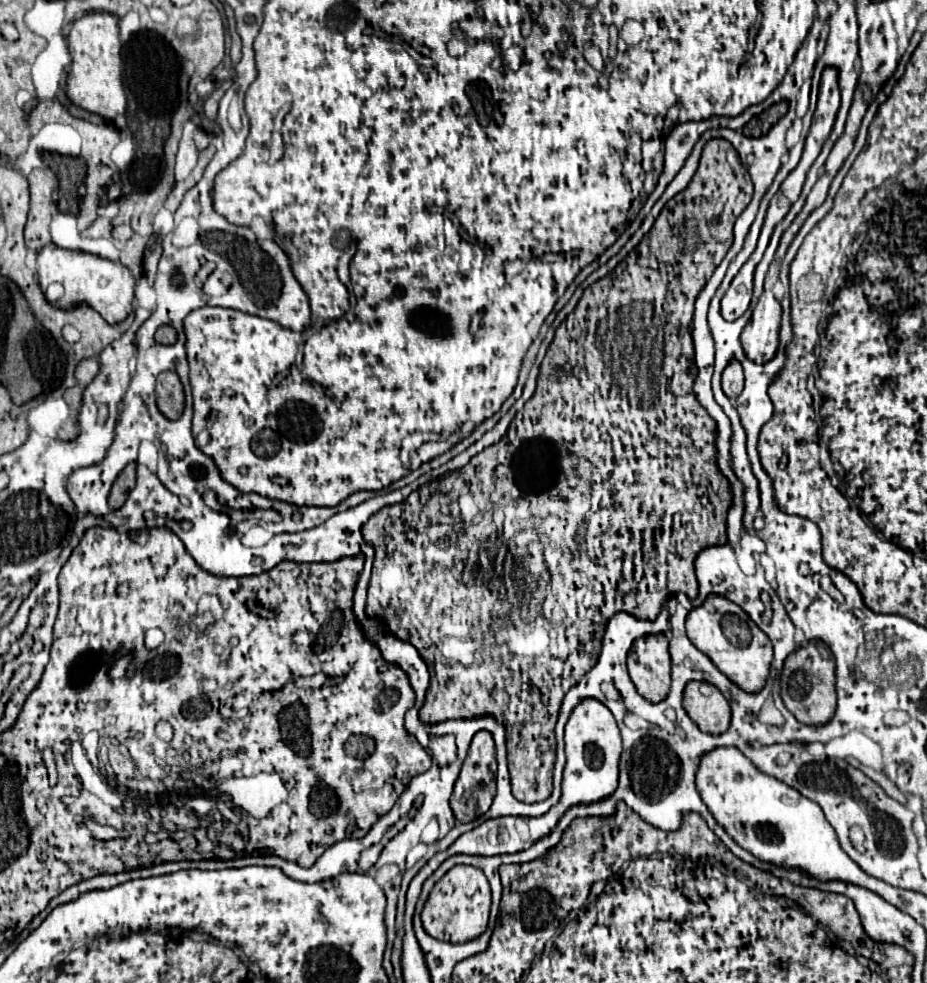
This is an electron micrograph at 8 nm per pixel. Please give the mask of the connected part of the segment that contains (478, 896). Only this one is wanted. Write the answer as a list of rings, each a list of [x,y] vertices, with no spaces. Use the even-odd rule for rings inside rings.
[[[470,865],[452,867],[432,889],[424,911],[422,925],[428,935],[450,943],[464,943],[486,931],[490,913],[490,885],[486,875]]]

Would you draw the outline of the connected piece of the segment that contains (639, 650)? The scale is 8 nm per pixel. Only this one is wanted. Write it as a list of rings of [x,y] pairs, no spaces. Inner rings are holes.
[[[664,633],[646,635],[634,641],[634,657],[628,657],[628,673],[638,693],[652,703],[662,701],[670,691],[670,653]]]

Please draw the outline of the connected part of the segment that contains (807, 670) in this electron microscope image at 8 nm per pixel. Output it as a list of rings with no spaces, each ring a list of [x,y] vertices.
[[[808,643],[806,647],[798,647],[792,655],[788,655],[780,675],[782,701],[798,721],[806,725],[822,725],[832,719],[836,709],[834,671],[836,671],[834,659],[822,659],[814,643]]]

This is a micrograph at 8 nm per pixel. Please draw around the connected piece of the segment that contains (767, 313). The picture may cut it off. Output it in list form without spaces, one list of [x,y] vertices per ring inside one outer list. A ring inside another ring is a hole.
[[[772,271],[772,277],[766,279],[766,289],[754,307],[752,323],[744,327],[740,343],[746,353],[746,357],[754,363],[766,363],[774,357],[778,349],[778,331],[780,331],[780,315],[782,307],[772,295],[774,281],[778,279],[778,273]]]

